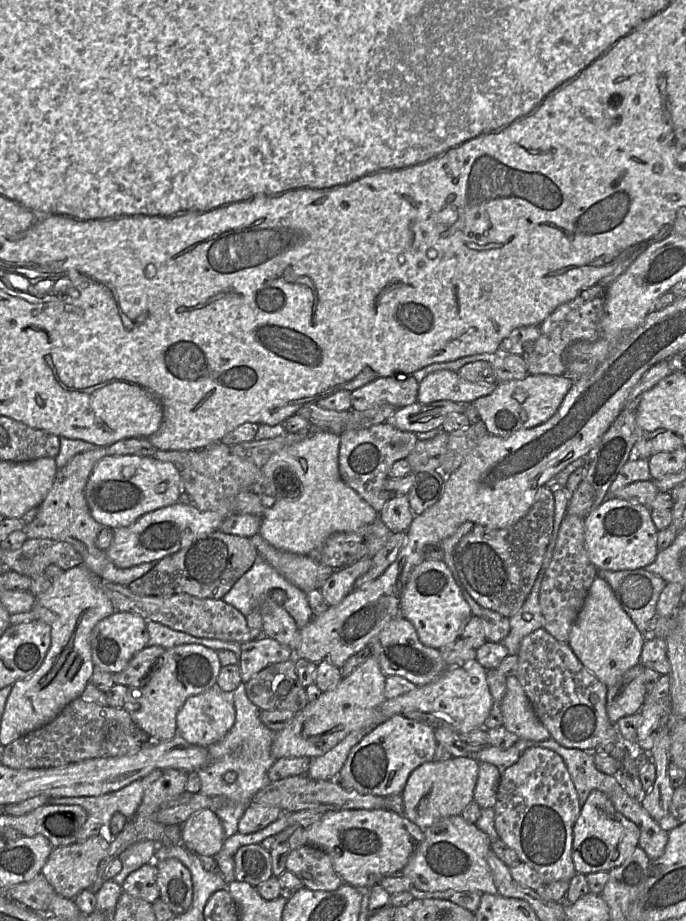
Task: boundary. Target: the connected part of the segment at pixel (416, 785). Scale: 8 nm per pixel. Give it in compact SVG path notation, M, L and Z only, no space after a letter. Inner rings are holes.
M452 757L446 761L431 761L417 767L409 776L402 791L405 817L423 831L440 820L459 816L474 801L478 778L478 762L470 757Z

